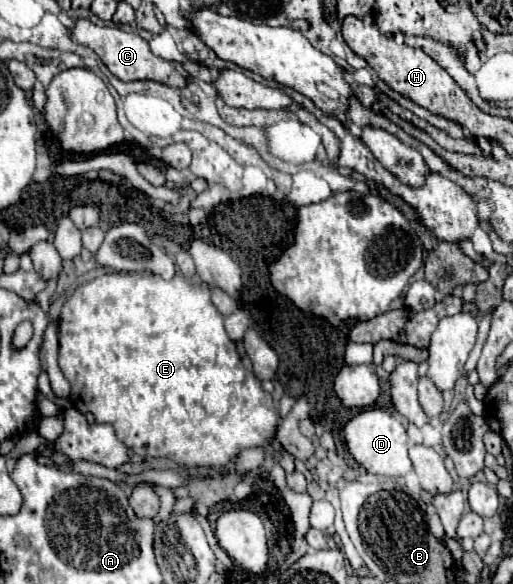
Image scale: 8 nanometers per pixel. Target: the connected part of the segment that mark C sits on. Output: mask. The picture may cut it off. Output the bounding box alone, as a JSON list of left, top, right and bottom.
[71,18,189,88]

